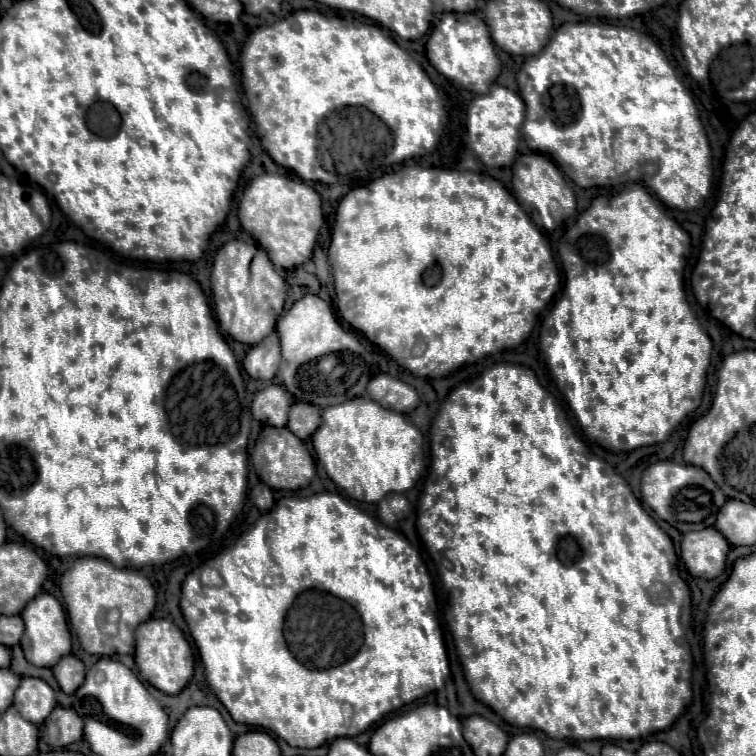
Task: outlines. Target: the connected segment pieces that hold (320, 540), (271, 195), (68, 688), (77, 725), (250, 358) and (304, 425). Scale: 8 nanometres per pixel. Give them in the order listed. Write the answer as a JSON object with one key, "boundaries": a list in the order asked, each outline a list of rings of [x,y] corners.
{"boundaries":[[[[316,493],[304,499],[284,497],[277,501],[272,511],[263,513],[256,521],[256,525],[241,534],[234,545],[225,548],[220,555],[206,560],[187,575],[186,581],[182,583],[180,607],[190,627],[190,635],[194,637],[194,643],[198,647],[201,661],[204,663],[206,681],[216,693],[216,697],[222,701],[222,705],[228,709],[232,719],[236,723],[270,729],[292,747],[312,749],[330,743],[338,737],[356,737],[358,733],[364,733],[368,727],[380,721],[384,715],[443,688],[451,675],[442,630],[435,616],[436,602],[432,580],[419,553],[403,534],[384,527],[382,523],[352,503],[346,503],[338,493]]],[[[270,173],[254,177],[246,187],[239,202],[238,217],[241,227],[260,243],[270,261],[282,269],[300,267],[308,257],[312,257],[318,229],[324,221],[320,195],[310,185]]],[[[74,655],[62,657],[62,661],[58,661],[58,665],[54,665],[52,671],[60,689],[68,695],[72,695],[84,681],[84,663]]],[[[58,705],[40,725],[40,735],[52,749],[68,747],[82,739],[82,719],[74,713],[74,709]]],[[[272,331],[266,341],[254,345],[248,355],[244,357],[244,371],[252,379],[270,381],[280,365],[280,345],[278,345],[278,333]]],[[[294,403],[288,413],[288,429],[302,441],[310,439],[312,433],[318,429],[322,423],[320,419],[320,409],[316,405],[306,405],[306,403]]]]}

